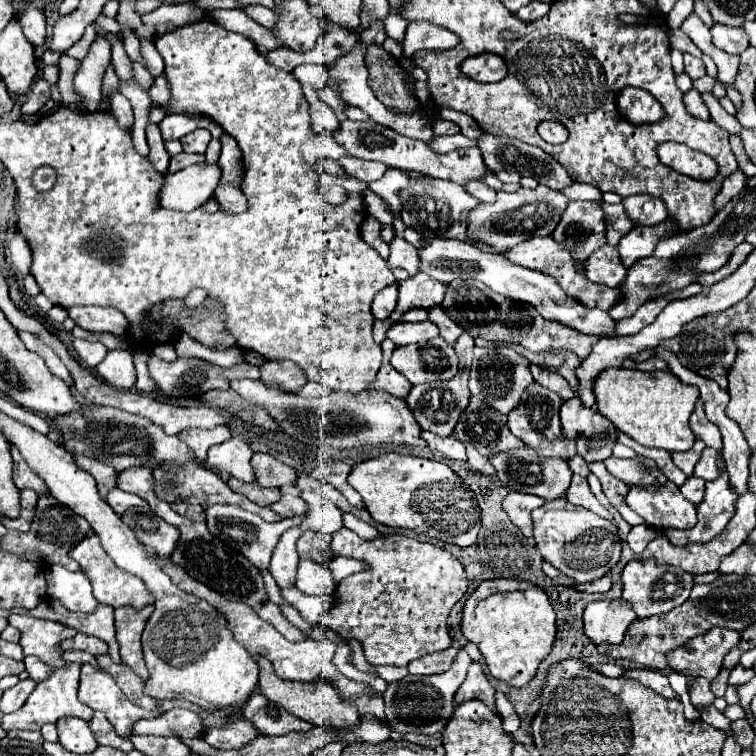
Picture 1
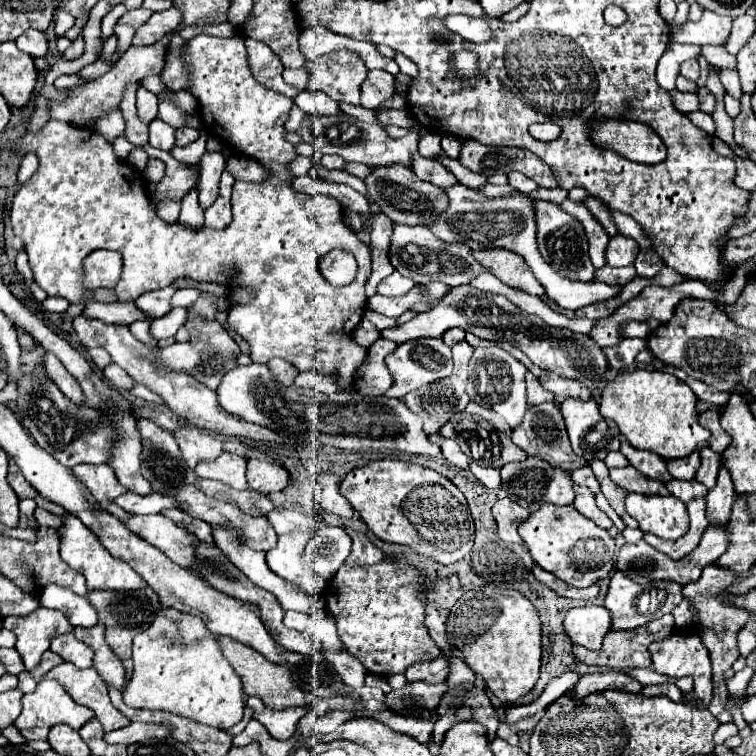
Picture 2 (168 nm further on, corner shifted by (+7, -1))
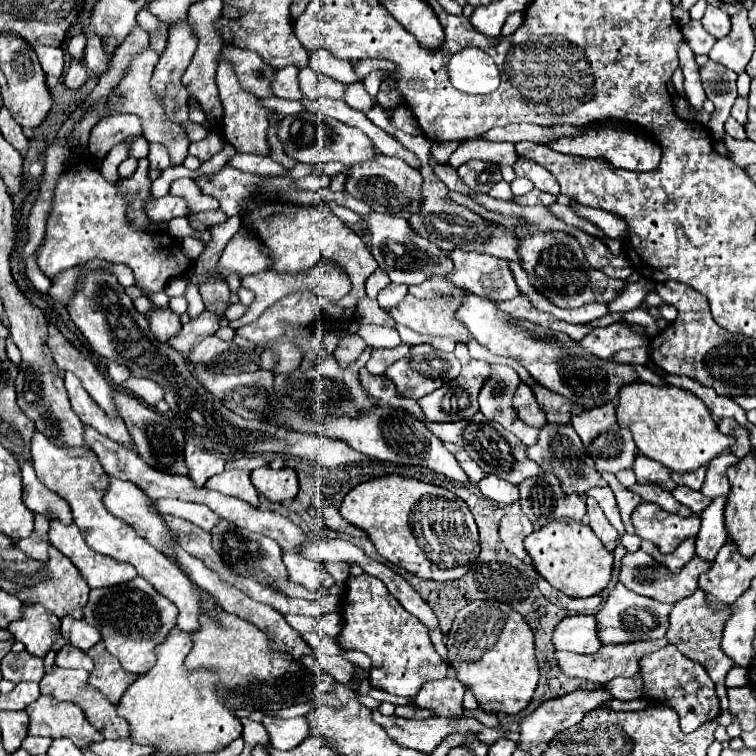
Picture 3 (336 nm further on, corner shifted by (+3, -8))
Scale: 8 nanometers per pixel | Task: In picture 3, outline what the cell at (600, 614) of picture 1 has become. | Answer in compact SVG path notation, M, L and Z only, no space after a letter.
M594 615L564 617L554 629L554 647L582 655L596 653L602 647L602 643L596 637Z

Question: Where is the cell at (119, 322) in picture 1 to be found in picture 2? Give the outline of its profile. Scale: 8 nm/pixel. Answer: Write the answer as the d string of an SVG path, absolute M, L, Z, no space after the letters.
M114 302L114 304L88 304L84 308L84 316L88 318L100 318L108 324L132 324L136 320L152 320L146 316L136 302Z

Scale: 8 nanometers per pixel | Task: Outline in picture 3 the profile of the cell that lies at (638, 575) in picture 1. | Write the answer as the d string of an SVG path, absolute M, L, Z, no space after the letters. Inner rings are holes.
M618 583L610 591L604 607L596 613L598 637L604 645L618 645L618 643L640 641L640 639L660 639L668 631L668 609L672 609L672 605L652 601L650 597L640 597L638 593L632 593L630 589ZM630 617L632 617L632 623L628 623Z

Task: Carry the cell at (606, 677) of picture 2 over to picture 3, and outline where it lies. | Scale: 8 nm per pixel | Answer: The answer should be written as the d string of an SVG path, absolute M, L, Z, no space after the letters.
M600 687L600 689L594 689L594 691L582 691L582 689L578 689L578 691L572 691L572 693L564 695L564 697L544 701L534 713L530 713L530 715L520 723L520 743L518 743L518 747L528 751L528 749L536 747L536 745L540 745L540 743L548 743L556 733L560 733L560 731L564 731L564 729L568 729L568 727L580 723L580 719L582 719L588 711L592 711L592 709L596 709L598 705L604 705L606 701L612 701L612 699L614 699L614 697L612 697L604 687Z

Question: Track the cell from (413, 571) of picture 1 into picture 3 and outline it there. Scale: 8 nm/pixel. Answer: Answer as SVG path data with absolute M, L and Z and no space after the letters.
M348 577L346 595L342 599L342 631L338 641L346 651L354 649L366 653L372 659L370 685L392 695L416 697L422 683L442 679L448 671L448 663L440 659L430 643L428 627L400 607L378 577Z

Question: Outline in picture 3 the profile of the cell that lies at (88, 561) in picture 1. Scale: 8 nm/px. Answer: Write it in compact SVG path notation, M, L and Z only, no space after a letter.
M60 521L50 523L50 543L62 551L68 559L74 561L80 575L86 579L90 589L112 587L124 581L132 581L136 577L136 569L128 563L120 563L112 557L100 555L92 551L76 523L62 525Z

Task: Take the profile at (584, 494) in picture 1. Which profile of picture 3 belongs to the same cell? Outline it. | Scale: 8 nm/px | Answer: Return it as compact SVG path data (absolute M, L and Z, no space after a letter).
M586 497L586 509L588 509L588 523L594 529L594 533L604 541L604 543L614 543L618 539L616 529L610 525L610 521L604 517L600 505L596 503L596 499Z

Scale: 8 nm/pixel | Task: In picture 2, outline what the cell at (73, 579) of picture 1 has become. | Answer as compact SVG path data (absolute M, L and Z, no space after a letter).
M48 584L42 590L40 606L56 608L56 610L64 612L64 616L68 618L68 622L72 626L92 628L98 624L96 610L90 606L86 596L80 598L78 594L72 594L72 590L64 590L62 586L56 586L56 584Z

